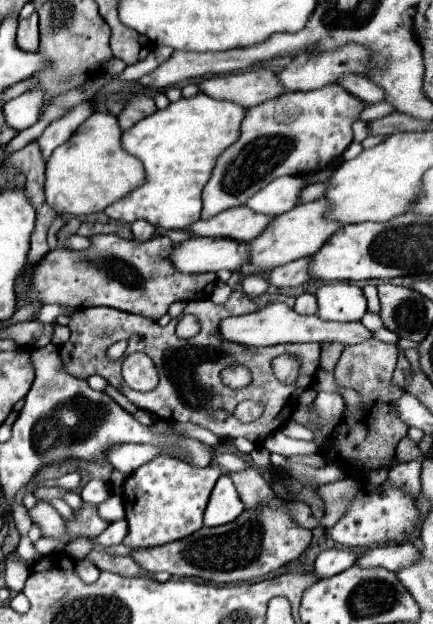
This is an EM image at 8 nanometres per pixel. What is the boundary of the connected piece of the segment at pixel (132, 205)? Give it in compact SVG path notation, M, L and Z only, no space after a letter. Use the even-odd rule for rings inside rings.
M198 92L194 98L180 98L178 102L170 104L164 110L156 110L148 118L140 120L132 128L122 132L122 148L136 156L144 164L146 180L142 186L128 192L126 198L116 200L112 206L108 206L104 212L112 220L120 222L136 222L136 220L148 220L154 226L160 226L164 230L176 230L176 228L188 228L194 220L200 218L202 212L202 188L206 180L210 178L210 172L214 168L214 160L218 158L218 152L222 148L228 148L238 138L238 128L244 116L244 108L226 100L214 100L202 92Z

